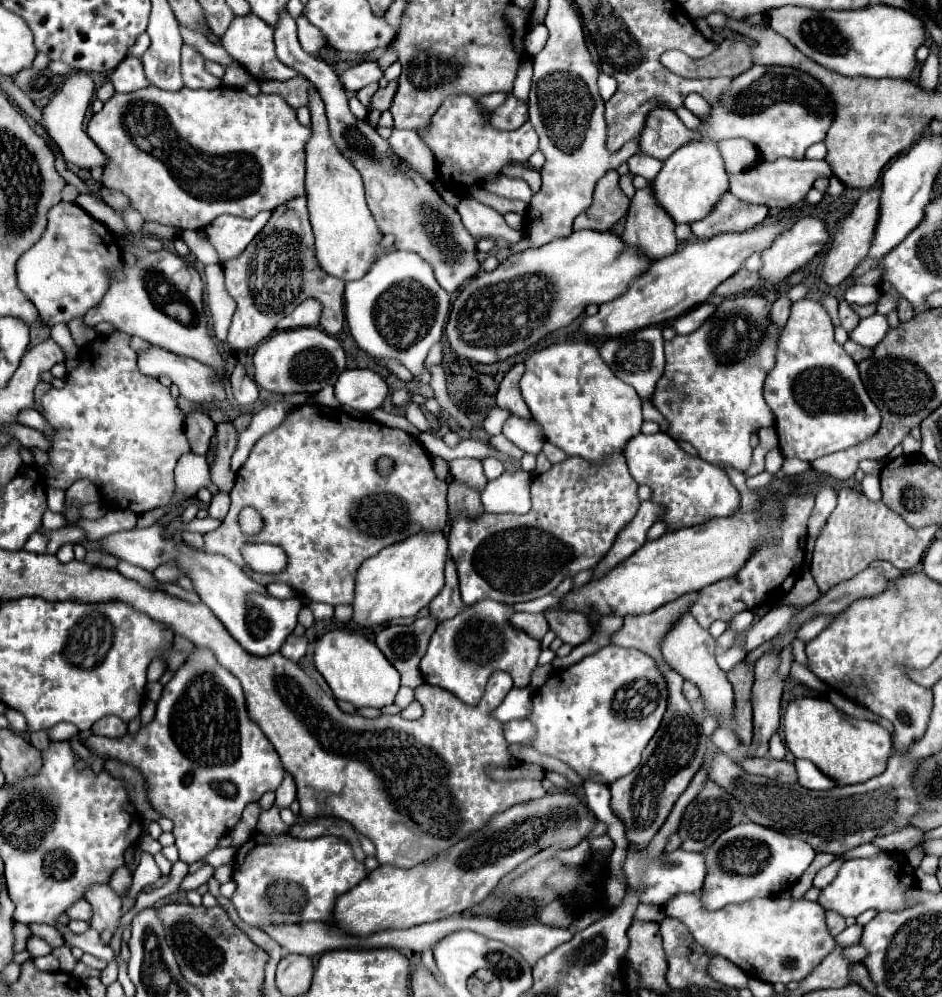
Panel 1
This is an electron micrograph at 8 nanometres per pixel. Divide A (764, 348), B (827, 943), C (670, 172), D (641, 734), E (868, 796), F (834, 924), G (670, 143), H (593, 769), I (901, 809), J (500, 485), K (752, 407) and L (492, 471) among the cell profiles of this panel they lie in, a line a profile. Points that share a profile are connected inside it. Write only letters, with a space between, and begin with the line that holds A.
A K
B
C
D H
E I
F
G
J
L

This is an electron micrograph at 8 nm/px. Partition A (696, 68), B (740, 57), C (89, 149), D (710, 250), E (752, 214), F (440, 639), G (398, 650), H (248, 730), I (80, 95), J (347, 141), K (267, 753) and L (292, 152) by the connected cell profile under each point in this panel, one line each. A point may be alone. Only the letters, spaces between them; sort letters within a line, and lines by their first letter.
A B
C I
D
E
F
G
H K
J
L

